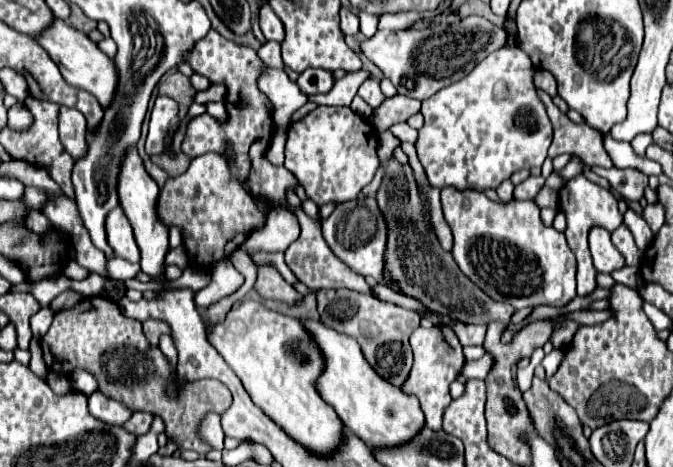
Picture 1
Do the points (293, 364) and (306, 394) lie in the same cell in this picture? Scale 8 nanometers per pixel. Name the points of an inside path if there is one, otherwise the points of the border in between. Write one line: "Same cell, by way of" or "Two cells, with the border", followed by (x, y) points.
Same cell, by way of (294, 381)

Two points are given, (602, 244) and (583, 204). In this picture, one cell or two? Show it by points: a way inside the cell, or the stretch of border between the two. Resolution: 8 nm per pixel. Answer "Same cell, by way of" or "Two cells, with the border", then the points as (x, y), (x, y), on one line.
Two cells, with the border (597, 272), (596, 268), (594, 267), (591, 251), (589, 248), (589, 232), (594, 227), (603, 227), (604, 229), (607, 229), (609, 232), (611, 232)

